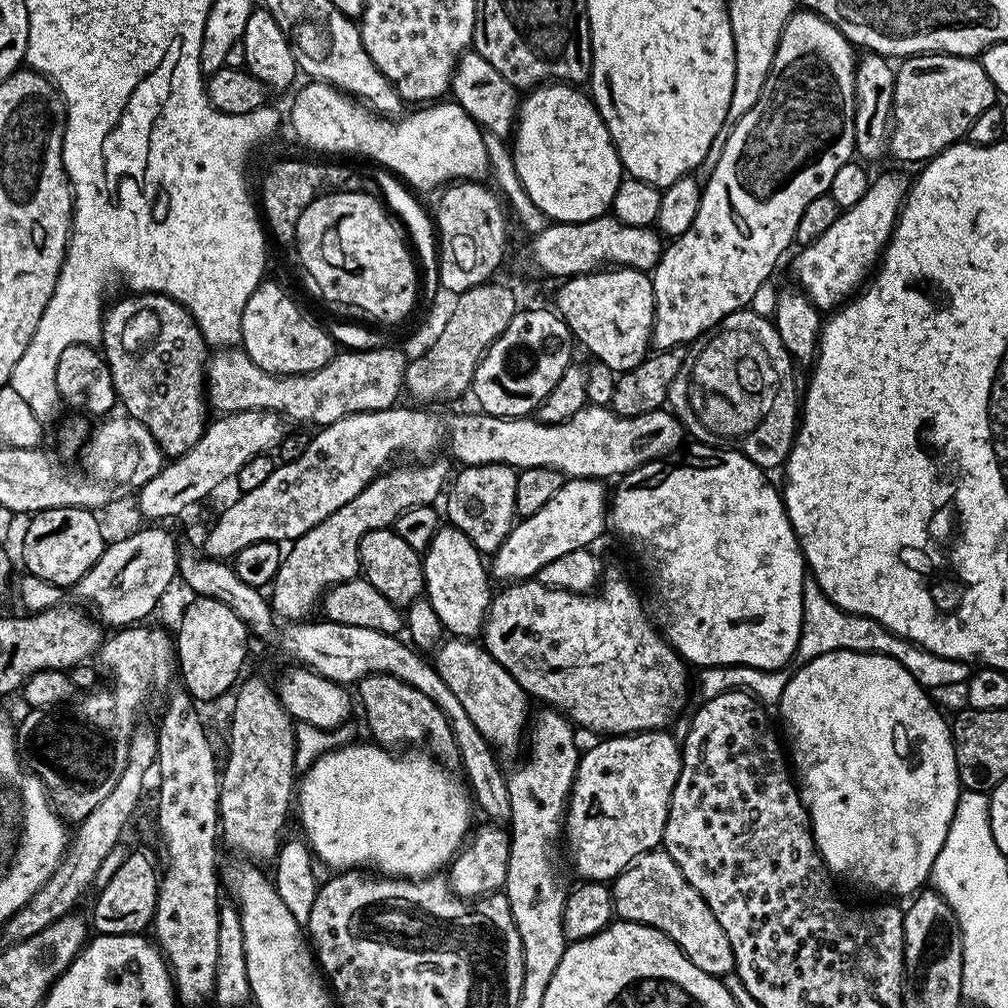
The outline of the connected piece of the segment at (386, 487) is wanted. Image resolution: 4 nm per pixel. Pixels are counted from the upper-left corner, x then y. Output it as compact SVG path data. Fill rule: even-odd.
M440 459L408 462L405 468L389 467L374 477L362 494L354 494L346 506L338 506L338 510L318 522L318 526L291 541L289 548L292 549L283 553L278 574L270 585L270 603L275 615L284 622L303 621L312 616L310 614L315 608L317 611L327 589L357 579L362 572L360 543L366 534L370 534L370 530L391 528L406 510L414 506L435 505L439 496L441 499L449 483L450 472L448 476L449 461Z

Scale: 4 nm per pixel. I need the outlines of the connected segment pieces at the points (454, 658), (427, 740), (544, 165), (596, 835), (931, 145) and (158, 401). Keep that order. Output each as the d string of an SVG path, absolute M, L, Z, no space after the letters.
M466 638L445 639L434 655L434 665L439 676L456 695L468 718L474 722L474 726L492 748L499 753L512 754L519 744L521 747L524 736L522 726L527 725L530 716L530 698L518 686L517 680L483 648L483 645Z
M388 672L370 673L358 681L358 704L364 707L364 720L372 731L371 739L389 749L399 749L399 744L420 746L424 743L429 753L441 762L455 761L457 752L454 734L448 725L448 717L435 705L434 701L415 689L414 686L392 677Z
M549 82L541 87L531 89L520 101L520 110L516 117L516 127L514 129L516 148L514 144L514 147L511 149L512 161L516 164L518 178L522 178L522 186L526 186L526 194L530 194L534 206L538 206L538 210L542 210L547 214L549 221L559 222L561 224L586 222L587 220L593 220L594 218L605 215L612 207L612 199L622 179L620 159L616 153L616 148L612 145L612 139L608 133L607 126L604 125L604 119L601 118L600 111L593 104L591 95L584 93L583 96L580 91L581 89L579 87L567 82Z
M657 730L655 732L634 732L631 736L608 736L600 738L593 748L584 748L580 757L580 765L576 767L576 777L572 783L572 794L568 798L568 811L564 817L564 831L562 840L565 845L569 844L568 856L572 859L572 868L580 875L581 881L599 880L601 882L611 882L616 879L616 875L629 868L643 852L650 852L661 847L664 831L666 830L666 818L670 810L670 802L674 794L674 786L678 782L680 773L680 754L682 744L679 739L671 736L671 731Z
M921 54L909 56L901 64L904 65L896 68L888 150L908 164L927 162L952 144L963 141L974 118L997 103L994 82L990 82L990 74L986 74L979 59Z
M160 292L124 294L124 297L117 304L109 303L107 305L104 314L102 355L107 360L110 374L113 376L113 386L116 391L119 407L127 415L132 416L138 422L142 422L142 426L146 426L150 430L150 434L154 434L154 442L158 442L160 451L164 453L165 457L175 458L186 454L186 450L193 448L198 442L198 438L202 438L202 434L204 433L206 427L204 415L210 412L209 405L206 403L206 361L210 356L210 345L204 340L204 336L200 332L200 327L196 324L195 318L189 314L188 309L184 305L179 304L174 298L164 296Z

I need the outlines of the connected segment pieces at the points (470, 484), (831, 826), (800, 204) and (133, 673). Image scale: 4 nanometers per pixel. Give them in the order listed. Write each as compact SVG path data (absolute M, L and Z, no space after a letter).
M470 464L461 467L459 470L461 472L457 476L455 473L454 479L446 492L446 500L448 496L447 523L451 527L462 530L462 534L466 534L466 538L470 538L470 542L474 542L474 546L481 554L496 552L498 546L502 546L502 542L506 542L512 525L517 519L516 503L514 502L517 469L510 467L509 464Z
M827 652L814 658L809 664L799 665L795 670L796 673L793 671L789 675L786 690L782 690L778 711L781 718L788 723L788 732L792 735L790 760L794 765L795 775L799 777L800 797L808 812L808 823L812 825L812 837L825 866L829 873L837 877L845 876L850 883L873 888L876 892L893 892L896 896L909 895L908 897L919 893L929 883L934 858L938 858L938 850L942 850L942 842L946 842L946 834L950 830L950 822L954 818L954 810L962 791L949 721L946 716L944 720L943 714L936 709L935 702L928 697L931 695L913 678L910 670L906 670L906 666L877 652Z
M796 10L793 11L792 17L786 22L786 26L782 30L782 34L780 35L780 41L778 42L778 46L776 47L776 53L774 54L774 62L770 66L770 70L768 71L768 77L766 78L766 82L762 86L762 94L758 98L758 102L754 102L754 106L747 114L742 117L741 120L737 122L736 125L730 130L730 134L726 138L726 146L722 146L722 158L718 158L718 166L714 166L714 174L710 174L710 178L708 180L703 181L702 191L700 193L700 201L698 202L698 214L694 214L694 222L690 222L690 230L686 230L686 234L682 234L681 236L675 237L665 247L664 251L660 254L660 261L656 263L656 267L652 269L650 275L652 277L652 285L654 286L654 326L652 327L652 343L651 347L656 350L667 350L669 348L679 348L681 346L691 345L693 340L697 340L698 337L703 332L709 332L715 324L718 322L722 322L722 318L726 318L730 314L734 314L735 312L739 312L741 310L747 309L749 307L748 304L752 299L755 298L756 295L760 292L760 287L763 286L764 283L768 280L768 275L771 274L772 271L776 268L776 263L780 260L780 255L783 254L784 251L787 250L788 247L793 247L796 231L798 230L798 218L802 218L802 210L806 210L806 206L810 202L814 202L814 198L818 198L819 196L825 195L827 193L828 187L830 186L830 182L834 178L834 174L838 174L838 169L846 163L846 161L853 159L856 143L854 142L854 114L856 113L856 62L858 59L857 49L853 46L849 40L843 36L839 30L836 29L834 25L830 22L826 22L826 18L822 18L816 12L811 10Z
M125 626L119 630L113 631L111 633L113 636L110 637L109 640L107 637L107 639L105 639L103 643L101 643L98 649L98 661L100 660L101 666L104 668L108 668L109 674L113 676L112 685L110 685L109 688L100 688L97 690L97 692L92 692L89 694L89 696L82 697L80 701L78 701L79 699L77 699L75 703L73 703L71 706L53 706L51 708L28 708L27 711L25 711L26 714L24 716L24 721L22 721L21 724L18 724L18 727L16 728L16 750L22 761L23 767L27 769L27 771L31 772L32 775L38 777L38 779L44 783L44 788L48 792L48 799L53 809L59 812L61 817L63 817L65 821L71 822L71 820L73 820L73 822L79 822L81 820L84 820L86 818L86 814L90 814L90 810L94 810L94 806L98 806L98 802L102 802L102 798L106 798L106 794L110 794L110 790L114 790L114 785L117 784L118 778L122 778L122 770L126 770L126 758L130 754L130 742L132 741L132 736L134 735L134 733L138 731L138 724L136 724L136 715L138 715L139 712L143 710L144 703L146 703L147 700L151 698L152 688L166 687L167 684L171 682L172 676L174 680L174 673L177 671L177 668L178 668L178 661L176 659L176 646L175 646L173 637L171 635L167 636L167 634L164 633L163 630L160 628L148 629L144 627L148 627L148 626Z

